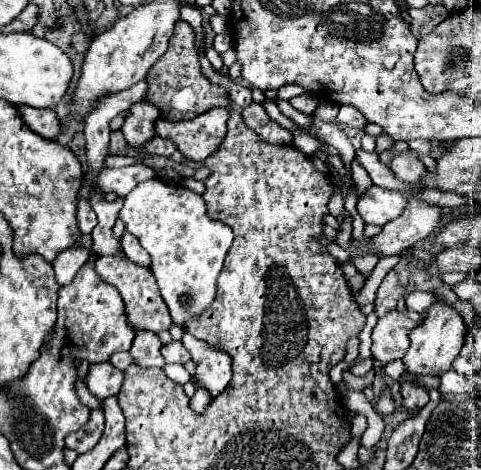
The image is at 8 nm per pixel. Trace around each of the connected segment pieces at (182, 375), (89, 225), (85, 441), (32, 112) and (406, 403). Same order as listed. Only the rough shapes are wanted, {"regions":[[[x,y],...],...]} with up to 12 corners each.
{"regions":[[[166,365],[166,371],[172,381],[184,385],[190,381],[190,373],[184,365]],[[78,199],[78,227],[84,235],[96,227],[96,213]],[[94,409],[88,425],[70,433],[65,446],[86,453],[100,441],[104,411]],[[18,107],[26,125],[46,139],[62,133],[54,111]],[[400,381],[402,409],[416,415],[430,399],[424,387]]]}

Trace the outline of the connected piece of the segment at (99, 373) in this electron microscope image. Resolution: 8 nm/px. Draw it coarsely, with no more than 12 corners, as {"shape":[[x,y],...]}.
{"shape":[[112,363],[90,365],[88,389],[98,397],[120,393],[124,373]]}

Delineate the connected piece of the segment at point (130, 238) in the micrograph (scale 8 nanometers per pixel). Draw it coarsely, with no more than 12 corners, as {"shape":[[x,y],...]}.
{"shape":[[126,231],[122,237],[126,257],[132,263],[150,267],[150,255],[138,239]]}

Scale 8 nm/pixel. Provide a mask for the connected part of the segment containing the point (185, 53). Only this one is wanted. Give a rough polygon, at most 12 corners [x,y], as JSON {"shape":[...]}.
{"shape":[[178,21],[168,51],[148,73],[146,99],[168,121],[230,109]]}

